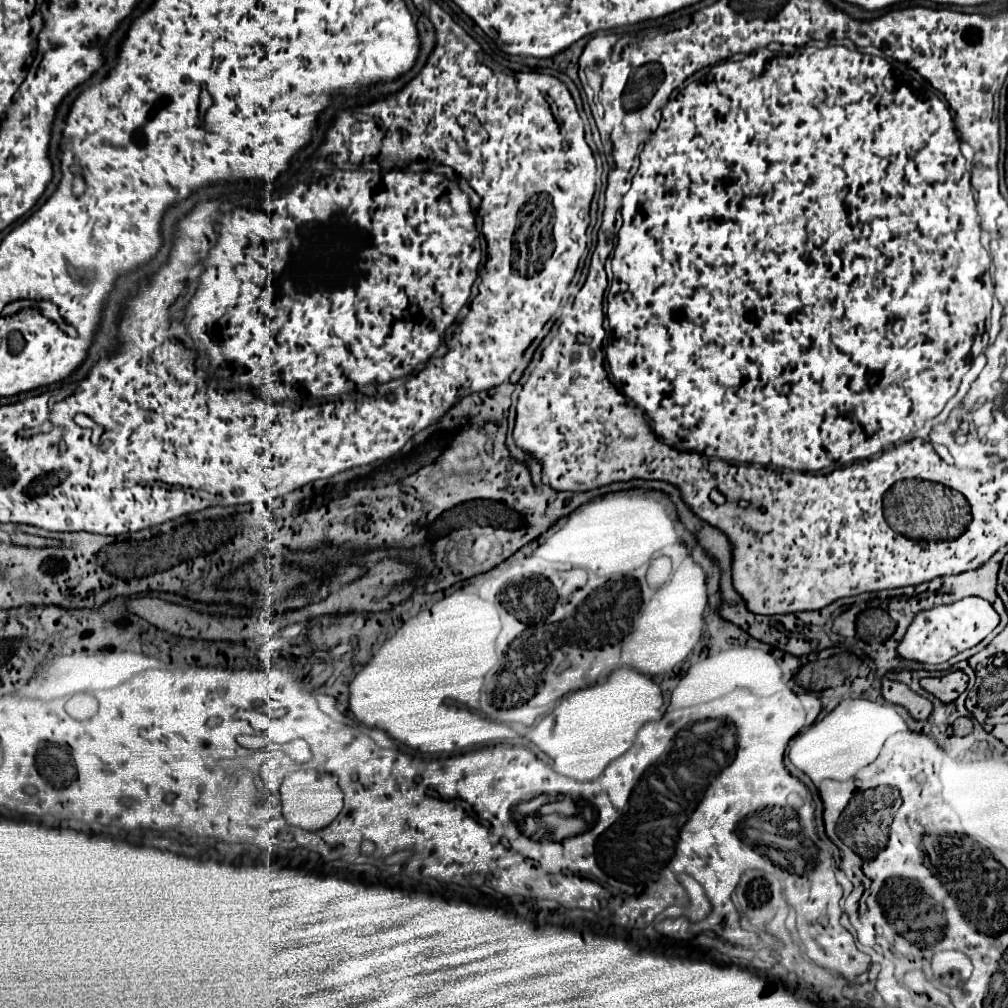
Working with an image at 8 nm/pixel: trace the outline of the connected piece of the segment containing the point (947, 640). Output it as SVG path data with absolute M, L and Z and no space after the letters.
M966 597L946 607L932 607L928 611L920 611L912 625L908 627L904 639L898 645L898 655L906 661L918 663L944 663L954 655L974 647L998 625L998 613L992 605L978 597Z

